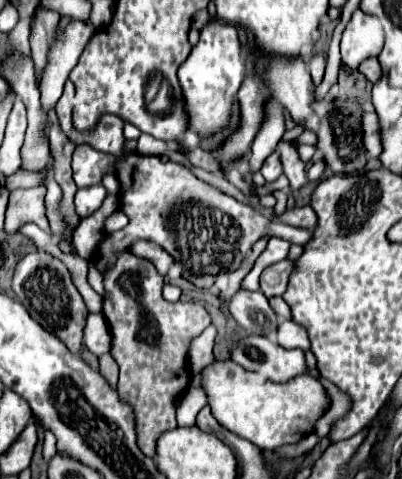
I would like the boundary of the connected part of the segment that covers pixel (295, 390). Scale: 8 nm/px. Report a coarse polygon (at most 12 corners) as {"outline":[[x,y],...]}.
{"outline":[[216,360],[206,390],[226,430],[268,452],[304,440],[332,402],[310,374],[286,384]]}

